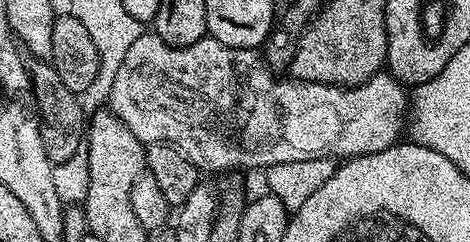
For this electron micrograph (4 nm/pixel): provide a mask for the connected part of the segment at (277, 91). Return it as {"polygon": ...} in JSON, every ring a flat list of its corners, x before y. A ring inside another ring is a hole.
{"polygon":[[144,31,140,35,140,39,136,39,136,43,132,43,132,47,128,47,128,56,124,59,120,71,116,71,116,83,112,83,108,94,108,108,110,112,124,122,128,131,132,131,132,135,136,135,136,139,140,139,144,143,165,141,167,145,175,145,193,165,197,165,199,170,202,171,206,171,206,169,259,169,259,171,265,171,272,165,303,161,304,159,363,157,369,153,379,153,388,147,399,144,401,137,398,136,401,133,403,136,408,125,408,89,397,77,383,71,365,81,363,85,351,85,349,87,312,83,311,81,295,81,286,75,278,78,266,66,266,61,260,54,261,52,258,49,228,47,209,35,201,37,199,41,188,47,172,47,168,43,164,43,164,39,160,39,157,33]]}

